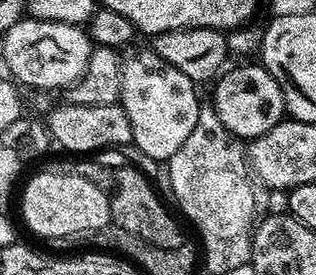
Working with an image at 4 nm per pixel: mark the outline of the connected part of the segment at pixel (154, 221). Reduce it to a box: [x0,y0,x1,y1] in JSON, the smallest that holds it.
[58,157,186,249]

